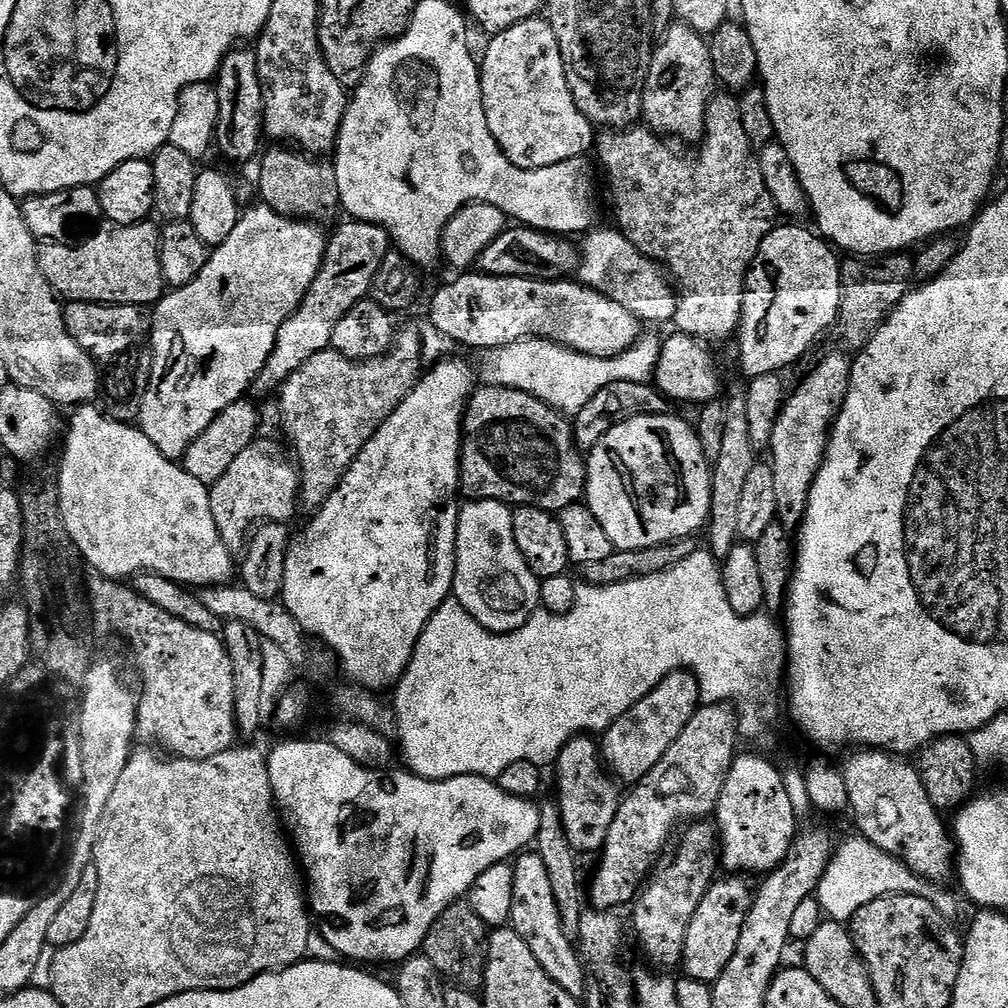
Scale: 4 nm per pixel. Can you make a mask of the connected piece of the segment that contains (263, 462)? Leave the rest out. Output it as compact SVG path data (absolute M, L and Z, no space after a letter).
M257 438L252 441L251 446L242 450L238 458L234 458L234 463L230 465L230 470L222 474L216 483L211 485L212 509L218 522L224 520L256 520L255 522L288 522L295 514L296 507L299 509L302 504L302 477L300 469L291 459L280 453L280 448L272 440Z

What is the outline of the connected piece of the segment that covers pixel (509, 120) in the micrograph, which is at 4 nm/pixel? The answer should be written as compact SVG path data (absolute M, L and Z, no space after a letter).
M533 18L523 20L514 26L497 31L496 36L488 44L484 56L482 52L482 79L484 82L484 105L488 114L488 121L492 133L496 136L496 140L500 144L506 155L512 159L512 163L517 164L519 168L545 168L546 166L554 166L558 162L566 162L570 158L578 158L593 151L594 148L594 125L589 120L588 115L580 108L580 101L576 98L573 81L570 79L570 64L566 59L566 48L562 43L562 36L556 33L556 28L548 20L540 20L544 18Z

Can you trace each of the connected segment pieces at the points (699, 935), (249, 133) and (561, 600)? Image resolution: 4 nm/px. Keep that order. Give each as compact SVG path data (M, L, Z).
M732 874L727 878L729 880L717 879L712 889L706 894L706 898L702 900L702 906L698 908L690 924L682 968L688 971L685 973L691 979L715 982L722 974L722 970L730 966L730 958L734 958L738 950L744 923L754 901L754 884L752 888L751 882L748 881L751 879L740 874Z
M240 46L229 52L228 59L224 61L224 67L218 73L218 89L221 98L219 131L228 132L228 141L224 144L224 150L236 160L248 160L256 151L257 153L261 151L260 140L265 139L266 93L260 75L260 66L256 62L256 53L251 47Z
M469 499L461 507L456 543L455 599L471 612L483 628L492 632L513 632L541 607L561 614L572 611L578 599L578 587L571 575L550 576L543 581L526 562L514 532L513 509L503 500Z

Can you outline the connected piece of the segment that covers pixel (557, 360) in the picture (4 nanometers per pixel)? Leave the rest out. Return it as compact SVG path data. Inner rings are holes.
M641 335L636 345L615 354L593 354L564 348L548 340L522 340L485 353L480 378L484 384L520 389L546 402L565 415L574 416L610 382L648 382L653 379L660 358L661 337Z

